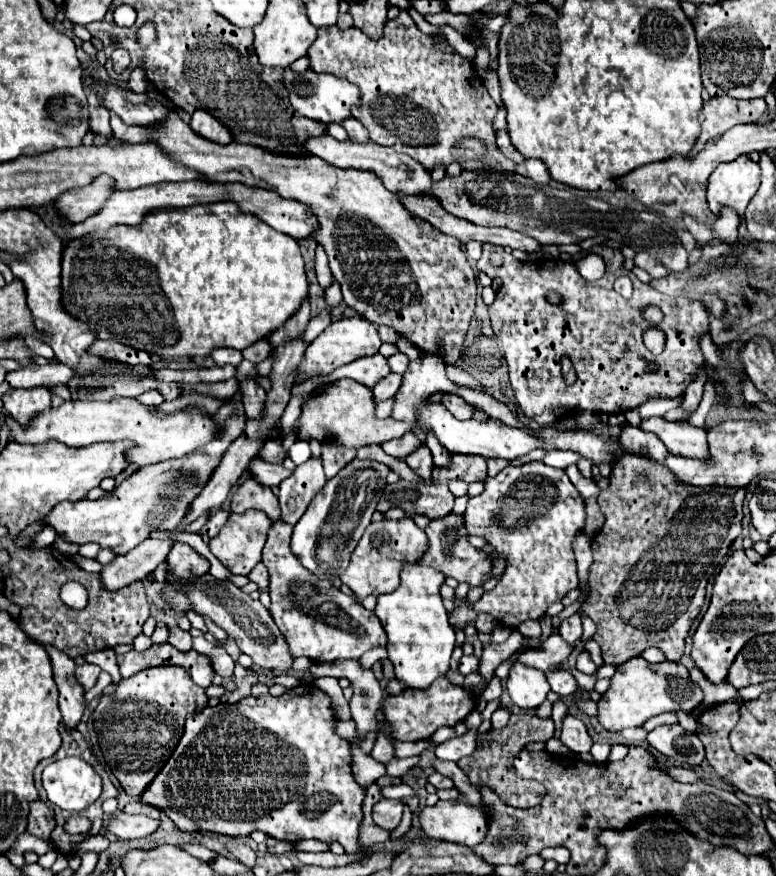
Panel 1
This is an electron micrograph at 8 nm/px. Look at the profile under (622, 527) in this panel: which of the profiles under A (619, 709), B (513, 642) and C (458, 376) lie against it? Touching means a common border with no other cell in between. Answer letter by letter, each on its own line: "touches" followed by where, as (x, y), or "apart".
A: touches (626, 660)
B: apart
C: apart

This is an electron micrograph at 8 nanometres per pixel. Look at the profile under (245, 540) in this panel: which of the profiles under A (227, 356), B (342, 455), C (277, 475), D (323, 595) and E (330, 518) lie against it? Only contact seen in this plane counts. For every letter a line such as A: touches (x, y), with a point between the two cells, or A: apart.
A: apart
B: apart
C: apart
D: touches (265, 541)
E: apart

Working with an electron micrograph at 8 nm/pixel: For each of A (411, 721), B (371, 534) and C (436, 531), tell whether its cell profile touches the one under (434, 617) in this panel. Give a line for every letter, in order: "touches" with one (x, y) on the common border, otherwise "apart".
A: touches (427, 687)
B: touches (399, 579)
C: touches (432, 567)

